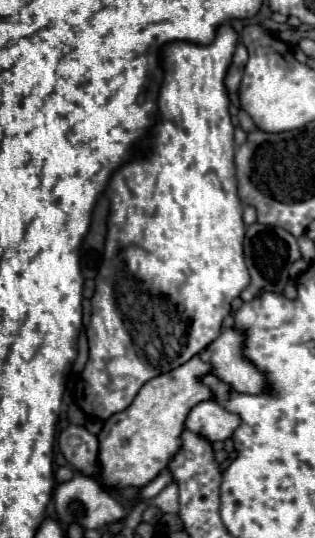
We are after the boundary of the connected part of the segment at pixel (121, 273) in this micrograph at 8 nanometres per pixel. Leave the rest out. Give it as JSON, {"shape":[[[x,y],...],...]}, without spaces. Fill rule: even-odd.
{"shape":[[[224,25],[218,29],[214,43],[210,43],[206,47],[186,43],[186,41],[174,41],[162,49],[164,83],[162,83],[162,89],[158,95],[160,121],[154,125],[154,129],[150,133],[152,153],[150,153],[150,157],[136,157],[130,163],[126,163],[124,167],[120,167],[108,183],[106,195],[110,199],[110,217],[108,217],[108,235],[106,235],[106,243],[104,243],[104,263],[100,269],[100,279],[104,279],[104,281],[96,281],[96,293],[92,297],[90,325],[86,331],[89,346],[88,363],[80,375],[80,383],[74,393],[76,403],[88,417],[97,417],[105,421],[112,415],[123,411],[130,405],[130,401],[136,397],[138,389],[146,381],[150,381],[152,377],[156,377],[168,369],[176,369],[176,367],[184,365],[196,353],[206,349],[220,335],[222,321],[230,313],[230,303],[236,297],[240,297],[240,293],[250,283],[250,275],[248,275],[246,263],[244,263],[244,229],[246,229],[244,221],[242,221],[244,205],[238,199],[236,179],[234,179],[234,135],[232,135],[234,127],[232,127],[230,113],[228,113],[230,99],[228,99],[228,91],[224,87],[224,77],[226,77],[228,65],[232,61],[232,53],[236,49],[236,39],[238,39],[238,35],[234,33],[234,29]]]}

